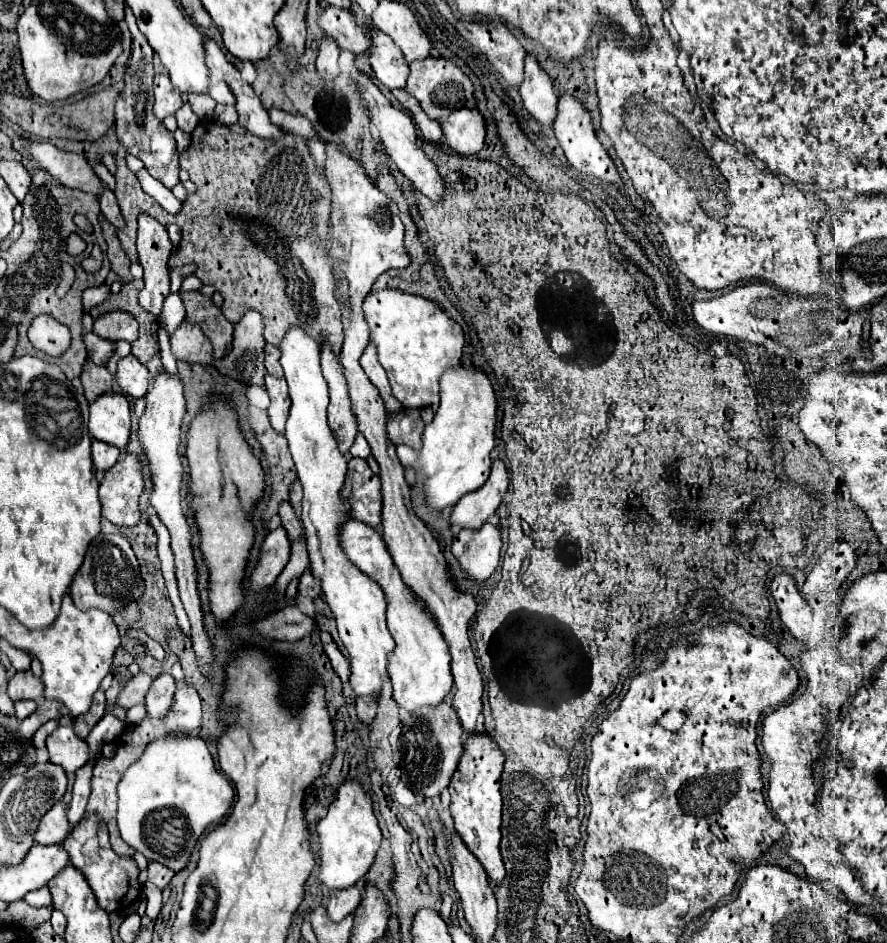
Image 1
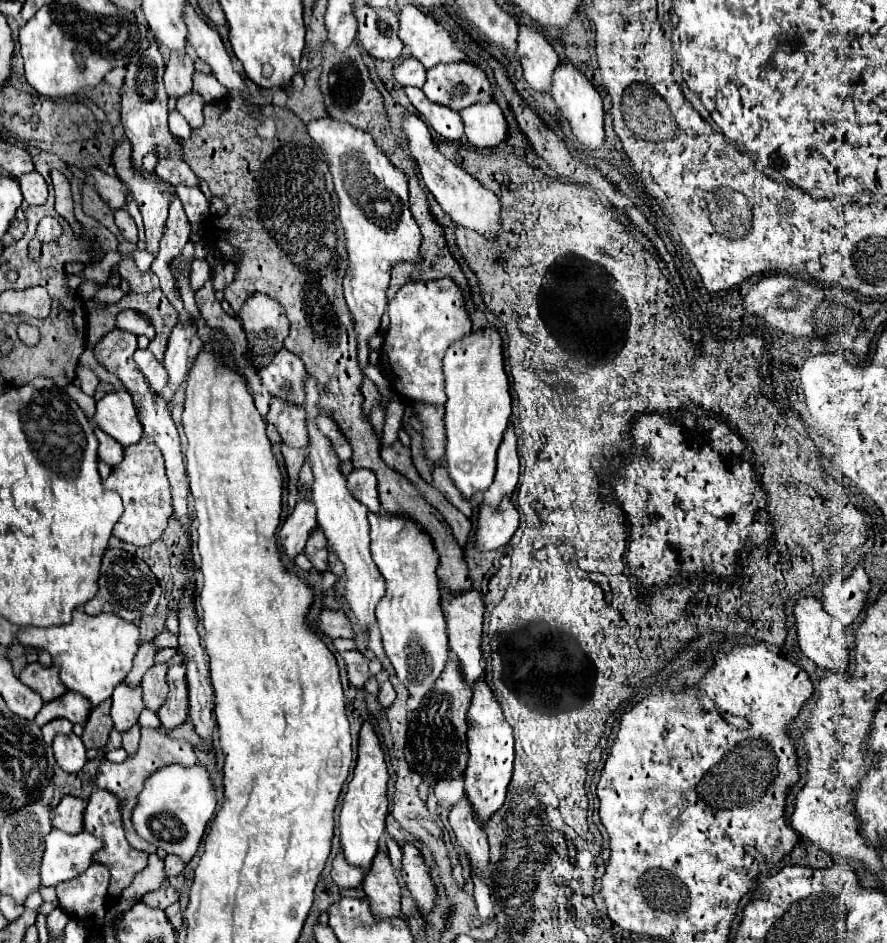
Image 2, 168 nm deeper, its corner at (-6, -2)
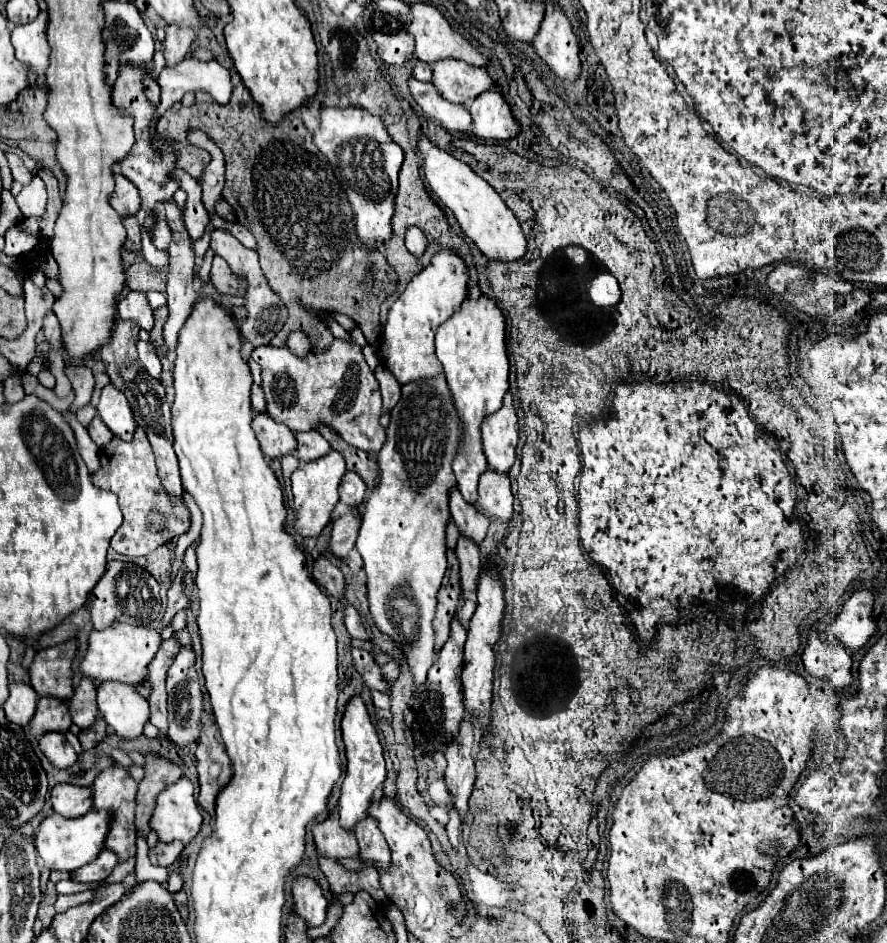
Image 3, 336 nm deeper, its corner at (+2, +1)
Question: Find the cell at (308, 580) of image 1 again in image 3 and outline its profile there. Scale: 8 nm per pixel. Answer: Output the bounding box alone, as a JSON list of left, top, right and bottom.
[330,507,360,557]

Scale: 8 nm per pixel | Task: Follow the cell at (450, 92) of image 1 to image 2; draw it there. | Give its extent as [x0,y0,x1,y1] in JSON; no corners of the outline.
[422,62,490,112]

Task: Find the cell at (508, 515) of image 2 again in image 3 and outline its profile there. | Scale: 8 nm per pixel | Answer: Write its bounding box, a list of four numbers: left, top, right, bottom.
[478,469,512,519]

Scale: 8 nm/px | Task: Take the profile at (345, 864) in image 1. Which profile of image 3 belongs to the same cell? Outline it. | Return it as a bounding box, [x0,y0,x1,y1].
[338,695,386,829]

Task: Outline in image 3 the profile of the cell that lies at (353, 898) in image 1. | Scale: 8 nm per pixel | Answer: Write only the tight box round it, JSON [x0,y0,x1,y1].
[312,809,358,859]

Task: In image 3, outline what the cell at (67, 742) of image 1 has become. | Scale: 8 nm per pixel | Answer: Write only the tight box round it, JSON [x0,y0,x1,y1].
[38,733,76,769]

